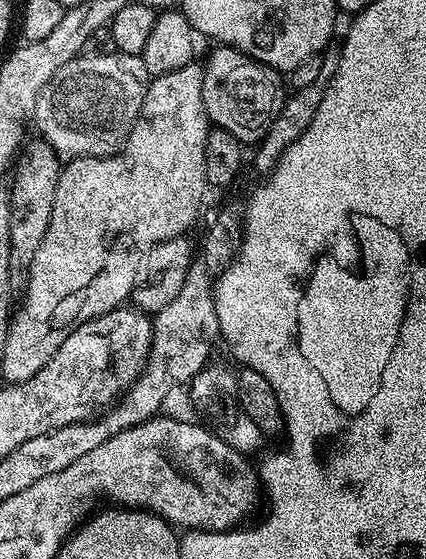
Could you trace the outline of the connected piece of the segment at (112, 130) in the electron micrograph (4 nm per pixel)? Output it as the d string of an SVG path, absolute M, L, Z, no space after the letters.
M110 49L107 55L79 54L78 58L68 61L44 85L40 97L36 101L36 109L32 120L33 126L38 126L37 134L52 145L59 156L67 160L96 157L103 159L116 155L128 141L135 121L142 114L144 97L150 88L152 76L144 65L141 55L123 55L117 50Z

